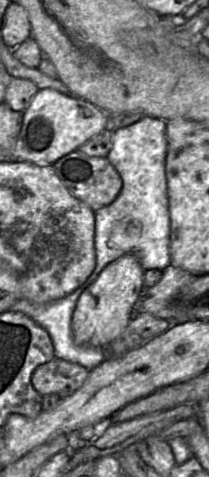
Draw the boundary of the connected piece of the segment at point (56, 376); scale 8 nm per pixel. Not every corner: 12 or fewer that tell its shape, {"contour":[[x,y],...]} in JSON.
{"contour":[[54,357],[33,371],[41,396],[68,397],[89,370]]}

